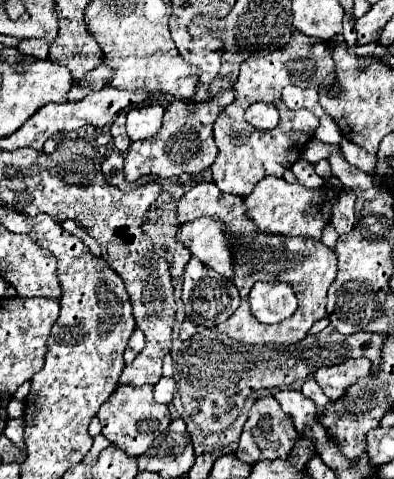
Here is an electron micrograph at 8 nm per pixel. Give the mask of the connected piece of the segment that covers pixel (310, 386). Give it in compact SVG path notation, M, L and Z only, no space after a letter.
M307 379L307 381L303 383L301 391L303 391L303 395L305 395L305 397L309 397L311 401L315 401L315 405L317 405L317 409L319 409L319 411L321 411L321 409L325 409L325 405L329 403L329 399L327 399L327 397L325 397L325 393L319 389L319 385L317 385L317 381L315 381L315 379Z

